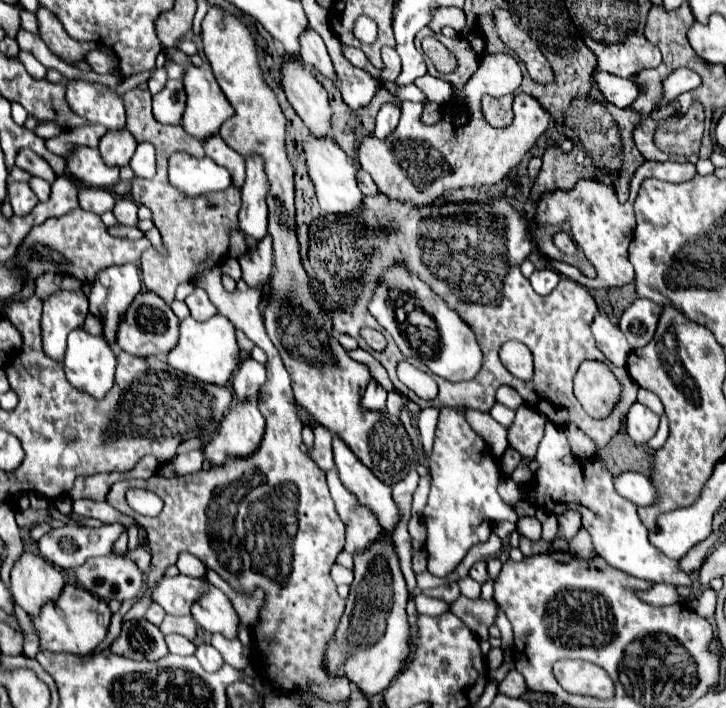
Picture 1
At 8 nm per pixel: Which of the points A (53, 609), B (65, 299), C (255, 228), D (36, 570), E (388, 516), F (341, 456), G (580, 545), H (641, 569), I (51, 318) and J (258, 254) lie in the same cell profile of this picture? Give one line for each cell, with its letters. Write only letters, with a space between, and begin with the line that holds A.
A
B I
C
D
E F
G
H
J

